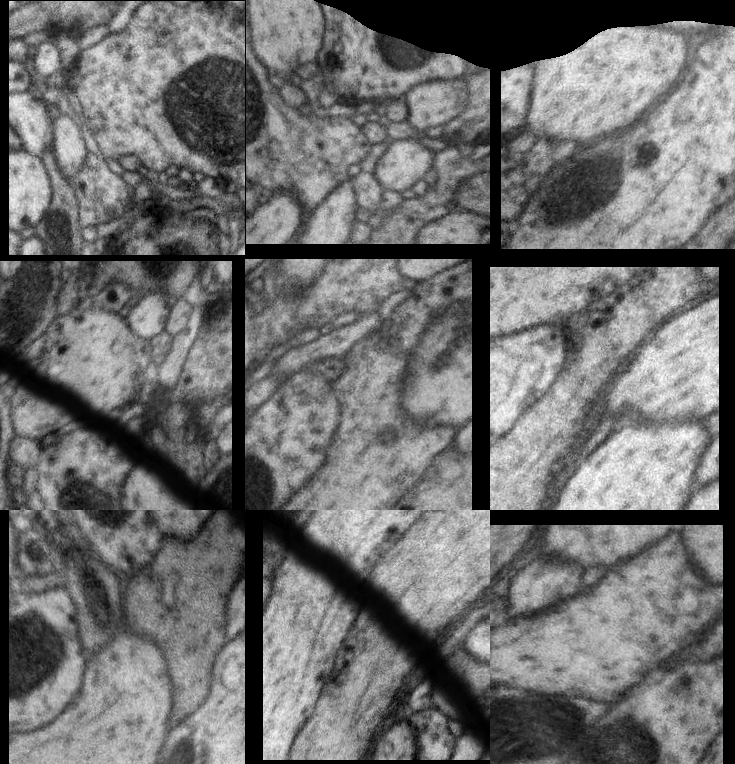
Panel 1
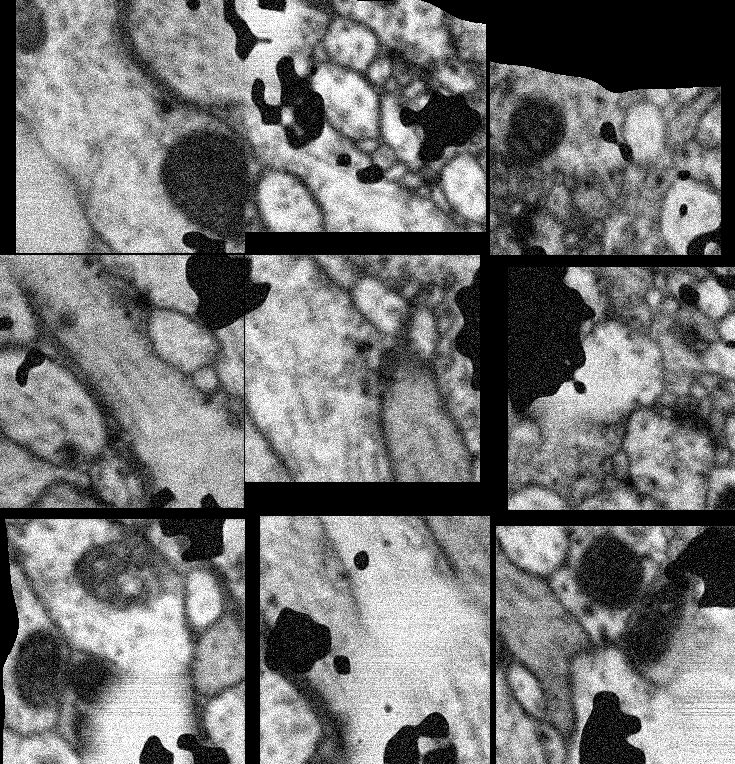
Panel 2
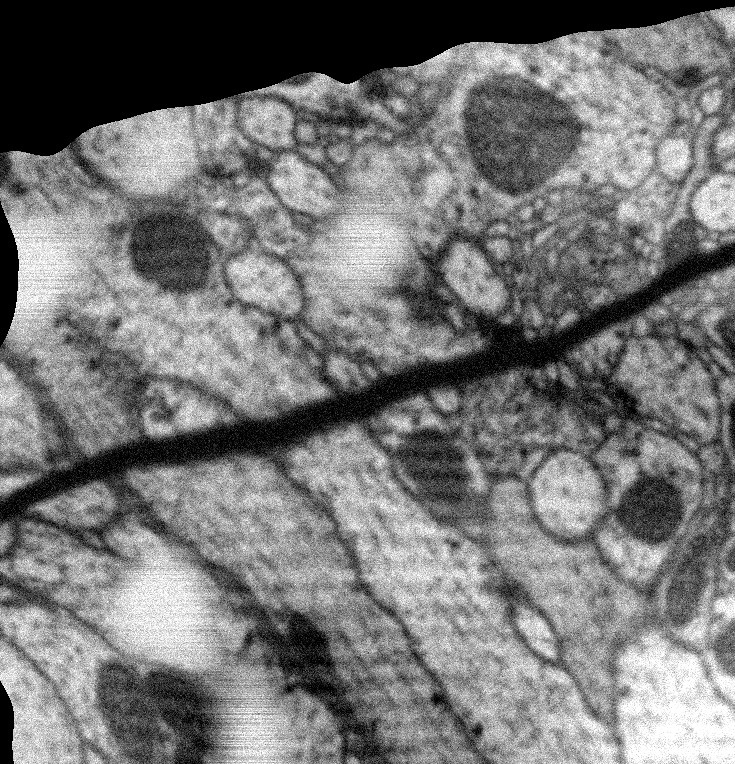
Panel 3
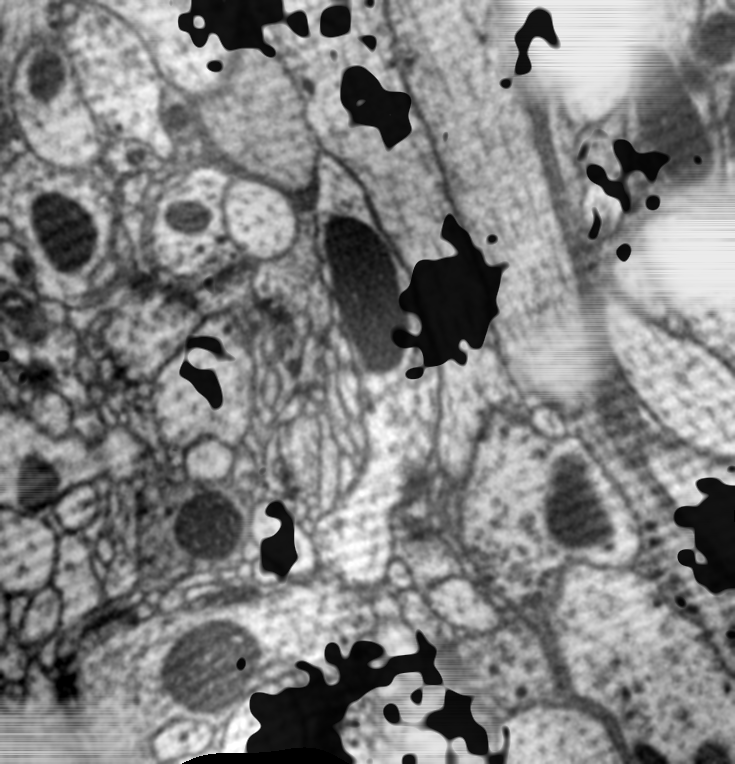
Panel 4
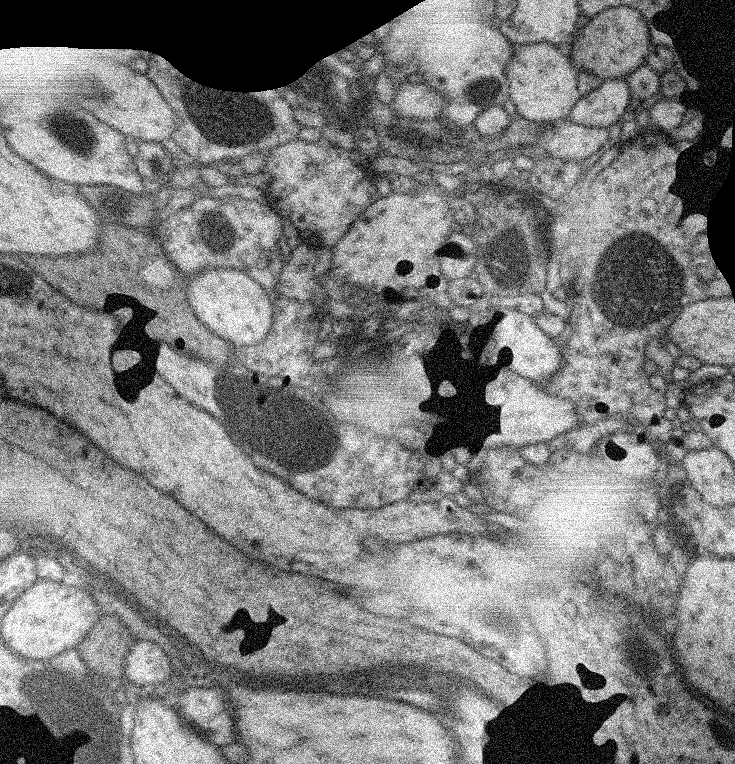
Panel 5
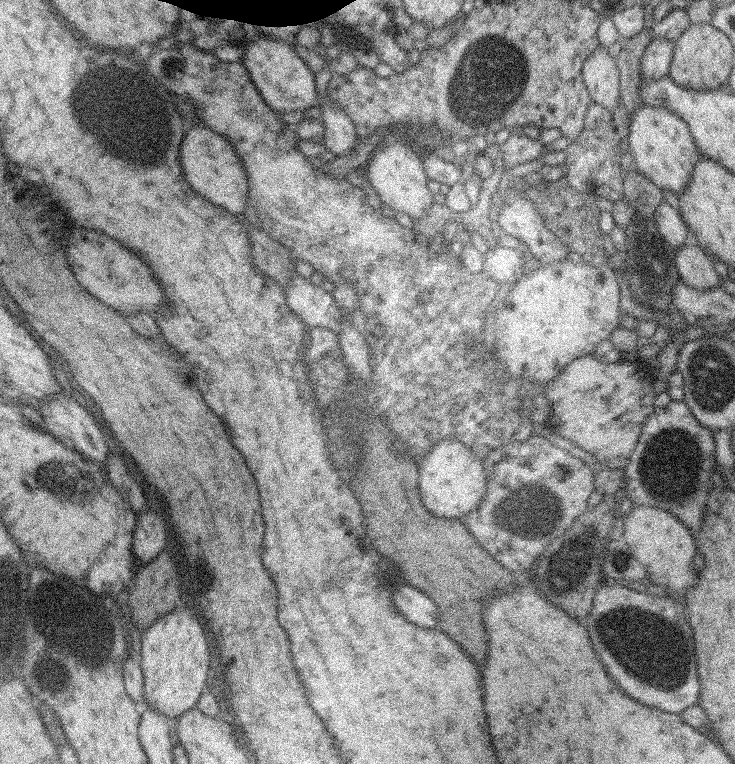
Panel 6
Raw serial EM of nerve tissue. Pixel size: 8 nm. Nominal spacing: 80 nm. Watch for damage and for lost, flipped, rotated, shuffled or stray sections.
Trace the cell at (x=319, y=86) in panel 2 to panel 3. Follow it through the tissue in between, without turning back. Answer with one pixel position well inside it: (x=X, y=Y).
(x=301, y=187)

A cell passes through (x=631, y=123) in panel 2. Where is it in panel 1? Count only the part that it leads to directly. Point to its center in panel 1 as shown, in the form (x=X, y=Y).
(x=69, y=150)

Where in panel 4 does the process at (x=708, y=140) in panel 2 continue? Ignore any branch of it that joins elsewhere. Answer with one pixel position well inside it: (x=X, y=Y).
(x=40, y=624)

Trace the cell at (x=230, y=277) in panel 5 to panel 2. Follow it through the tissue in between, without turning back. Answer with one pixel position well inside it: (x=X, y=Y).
(x=528, y=531)

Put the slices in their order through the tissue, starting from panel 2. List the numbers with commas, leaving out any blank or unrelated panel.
2, 6, 3, 1, 5, 4

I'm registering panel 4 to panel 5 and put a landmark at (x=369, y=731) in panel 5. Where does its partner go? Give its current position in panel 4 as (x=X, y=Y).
(x=689, y=417)

